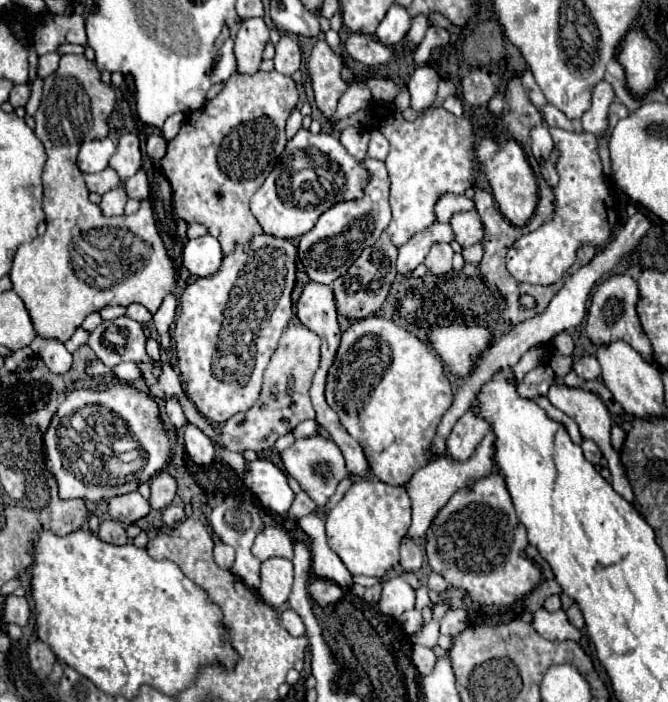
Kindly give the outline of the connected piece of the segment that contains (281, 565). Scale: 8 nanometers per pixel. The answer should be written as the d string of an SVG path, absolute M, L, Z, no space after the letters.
M268 559L262 563L262 583L260 583L258 591L268 605L280 607L288 601L292 581L294 581L292 561Z

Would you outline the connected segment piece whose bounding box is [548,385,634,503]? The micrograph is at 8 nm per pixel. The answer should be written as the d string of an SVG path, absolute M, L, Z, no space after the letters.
M552 385L550 391L548 391L548 399L550 399L550 403L552 403L556 409L564 411L566 415L570 415L570 417L578 423L580 435L582 435L584 439L592 439L592 441L600 447L602 455L604 455L606 461L608 461L608 469L610 469L610 473L612 473L612 487L614 487L614 491L620 493L626 501L632 503L634 495L632 495L630 483L628 483L628 479L626 479L626 475L624 475L624 469L622 469L622 463L620 463L620 455L618 455L618 451L612 447L612 443L610 443L612 417L610 417L608 409L606 409L606 405L600 401L600 397L594 395L594 393L590 393L590 391L582 391L582 389L578 389L578 387L566 387L566 385L564 385L564 387L558 387L558 385Z

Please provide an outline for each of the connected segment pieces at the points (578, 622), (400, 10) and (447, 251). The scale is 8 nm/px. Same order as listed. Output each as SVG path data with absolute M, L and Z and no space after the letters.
M572 603L572 607L566 611L566 615L568 615L568 619L574 627L578 627L578 629L584 627L584 617L582 617L582 611L580 611L578 603Z
M392 3L392 7L386 13L386 17L378 25L376 37L382 43L388 43L390 47L394 47L394 45L398 45L398 43L404 41L410 25L412 25L412 17L410 17L408 9L402 7L402 5L398 5L398 3Z
M434 243L424 259L424 265L434 275L448 273L448 271L452 271L452 255L454 255L454 251L448 243Z

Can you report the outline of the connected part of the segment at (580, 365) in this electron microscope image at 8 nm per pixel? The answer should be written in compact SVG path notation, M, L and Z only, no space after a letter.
M588 355L588 357L580 357L574 361L574 367L572 367L578 377L582 377L584 381L590 381L590 379L598 379L602 375L602 367L598 363L598 359L594 355Z

